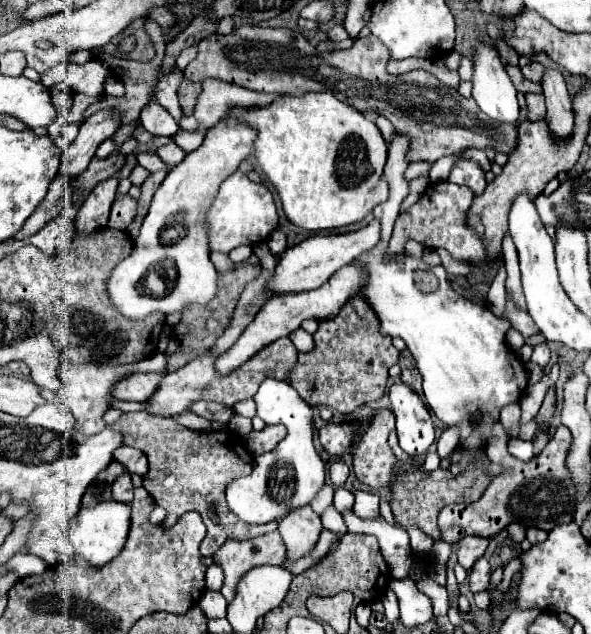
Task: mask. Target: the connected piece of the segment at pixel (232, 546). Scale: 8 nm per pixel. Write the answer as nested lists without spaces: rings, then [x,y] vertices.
[[[277,530],[245,542],[227,540],[227,544],[223,544],[223,548],[219,548],[219,552],[215,552],[213,556],[213,560],[225,570],[225,582],[221,594],[225,596],[227,602],[231,602],[235,596],[237,582],[245,572],[263,564],[281,566],[283,558],[285,558],[285,544]]]

